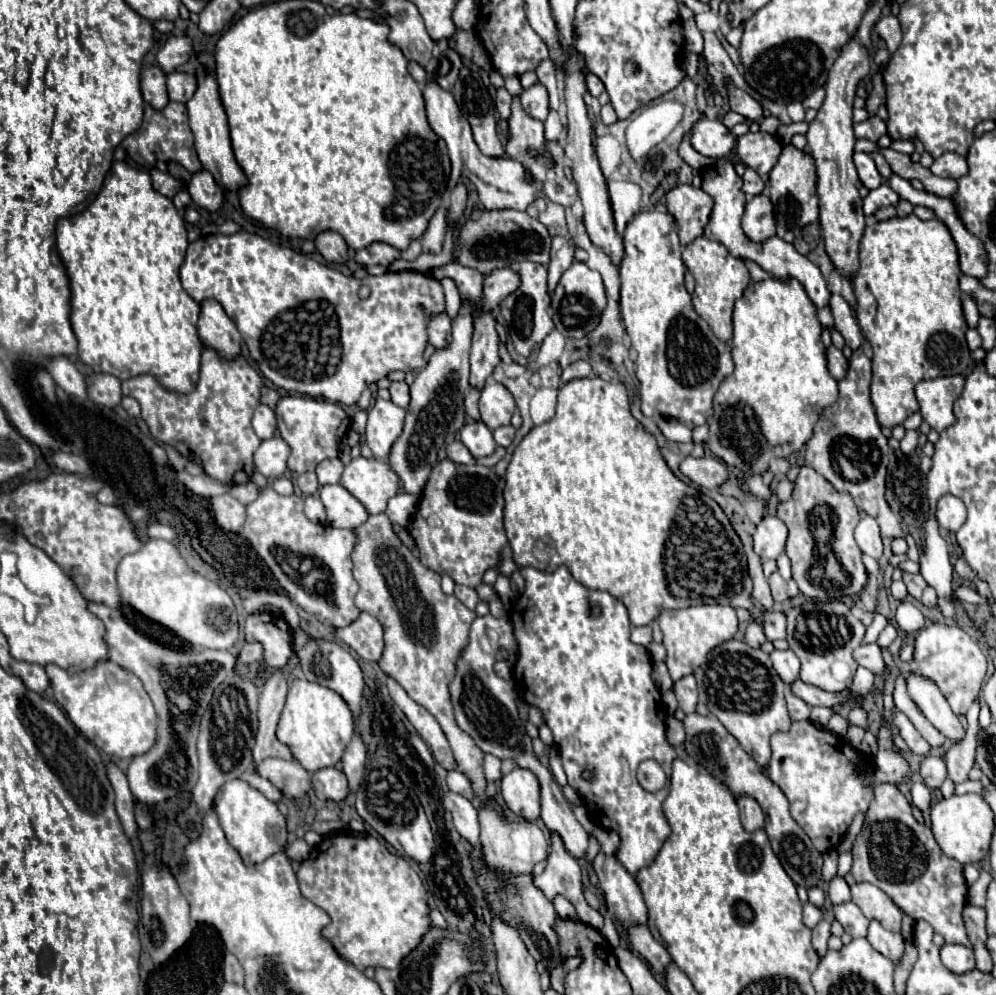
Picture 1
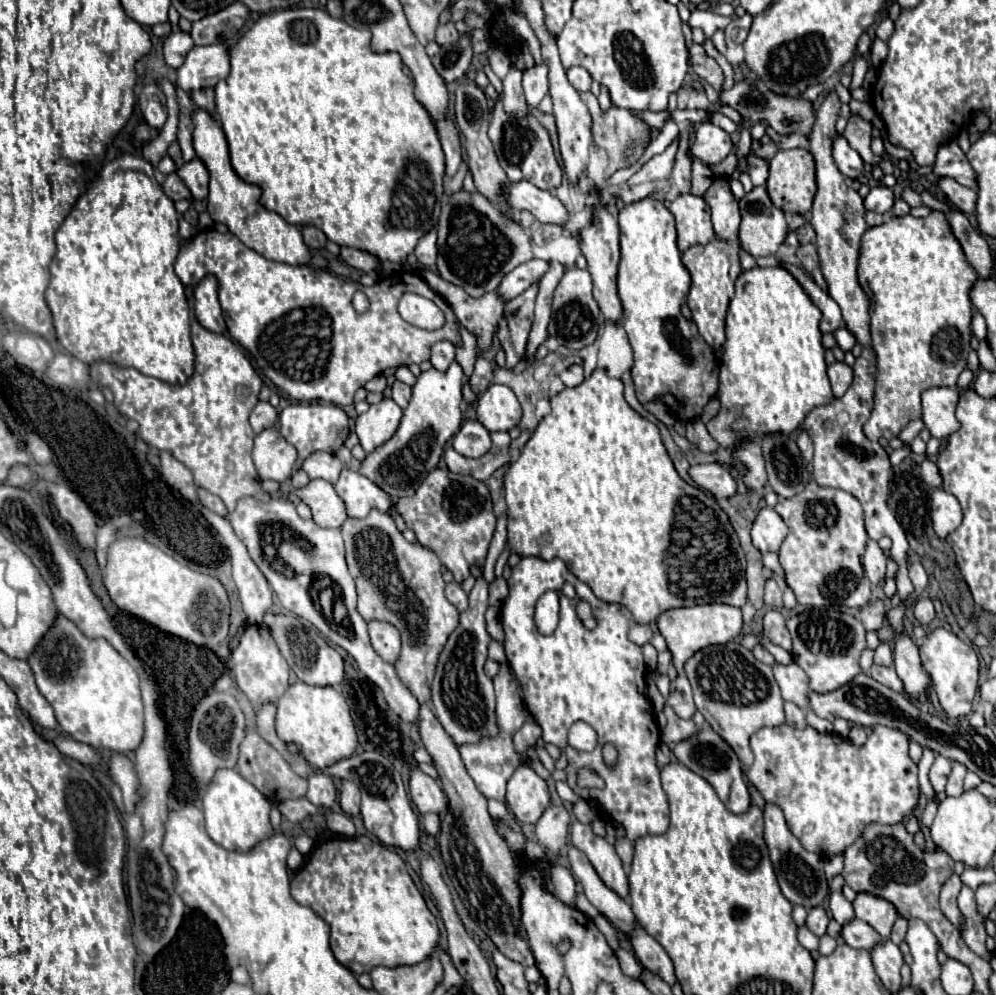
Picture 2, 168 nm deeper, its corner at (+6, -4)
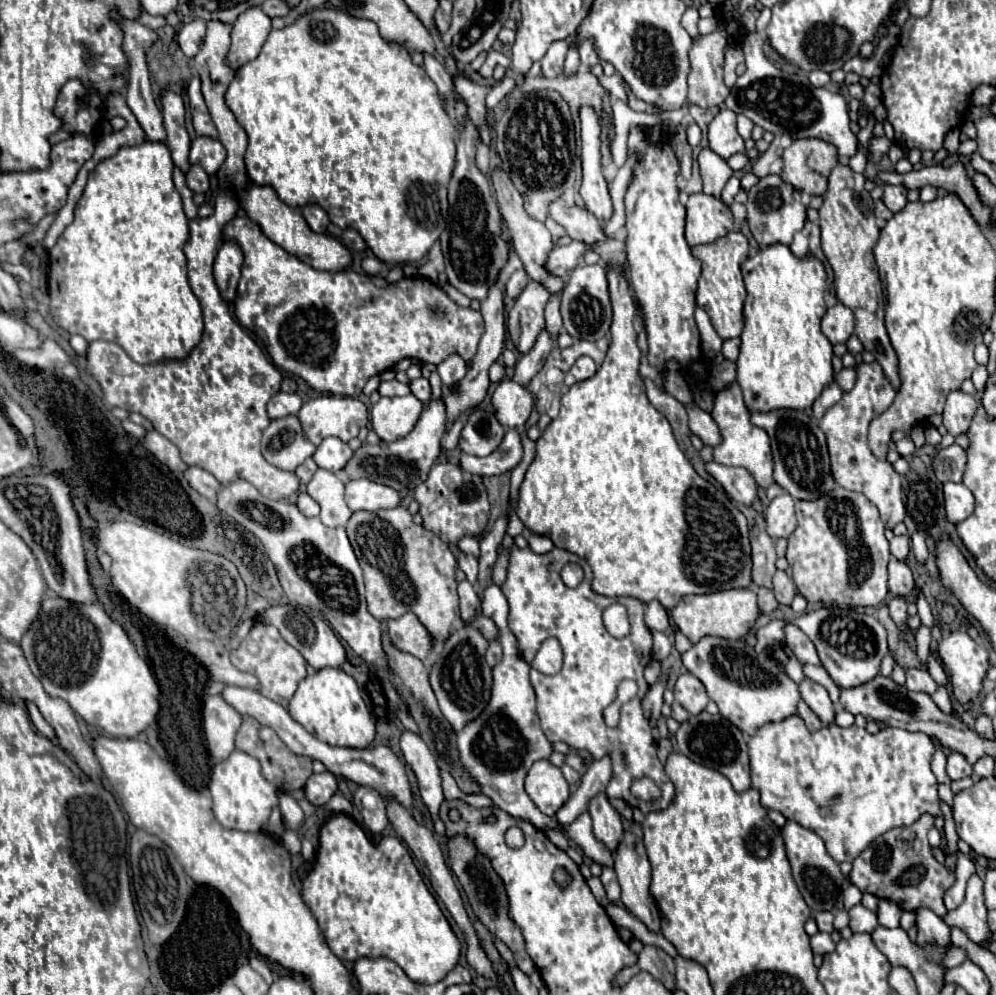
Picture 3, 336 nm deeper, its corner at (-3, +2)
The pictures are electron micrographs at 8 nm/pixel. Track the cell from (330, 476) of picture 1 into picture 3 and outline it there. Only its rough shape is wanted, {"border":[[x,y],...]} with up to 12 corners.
{"border":[[325,438],[313,460],[339,474],[353,450],[339,438]]}

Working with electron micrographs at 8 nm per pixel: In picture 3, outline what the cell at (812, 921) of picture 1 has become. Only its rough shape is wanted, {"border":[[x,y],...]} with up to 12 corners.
{"border":[[817,932],[811,938],[813,954],[821,956],[835,950],[829,934]]}

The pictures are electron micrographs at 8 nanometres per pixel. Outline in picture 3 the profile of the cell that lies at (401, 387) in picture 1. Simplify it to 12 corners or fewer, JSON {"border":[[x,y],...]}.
{"border":[[427,378],[413,380],[413,392],[423,404],[431,400]]}

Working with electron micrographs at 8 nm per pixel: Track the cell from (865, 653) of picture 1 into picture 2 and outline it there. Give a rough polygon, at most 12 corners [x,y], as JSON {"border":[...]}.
{"border":[[872,664],[870,676],[876,682],[904,692],[894,668]]}

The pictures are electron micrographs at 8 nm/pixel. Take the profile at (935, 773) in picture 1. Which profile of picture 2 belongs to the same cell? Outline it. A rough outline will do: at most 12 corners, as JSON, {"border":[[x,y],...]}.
{"border":[[936,756],[930,768],[934,792],[944,792],[950,760]]}

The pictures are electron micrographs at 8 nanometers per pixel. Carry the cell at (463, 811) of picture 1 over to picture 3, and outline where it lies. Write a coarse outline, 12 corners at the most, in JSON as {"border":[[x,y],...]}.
{"border":[[403,730],[401,752],[419,780],[429,812],[443,802],[439,766],[415,732]]}

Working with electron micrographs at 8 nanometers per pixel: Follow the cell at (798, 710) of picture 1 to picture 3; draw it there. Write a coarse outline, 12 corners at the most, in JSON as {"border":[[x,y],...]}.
{"border":[[799,702],[797,714],[805,720],[809,730],[819,730],[823,724],[817,714]]}

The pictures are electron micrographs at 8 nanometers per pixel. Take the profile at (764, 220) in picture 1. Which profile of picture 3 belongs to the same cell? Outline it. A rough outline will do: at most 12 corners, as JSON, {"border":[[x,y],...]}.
{"border":[[781,176],[747,194],[747,222],[759,246],[791,244],[807,210]]}

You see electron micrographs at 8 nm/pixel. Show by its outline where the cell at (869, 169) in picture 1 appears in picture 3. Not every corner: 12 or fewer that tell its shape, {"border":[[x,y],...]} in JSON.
{"border":[[765,38],[743,42],[745,74],[725,106],[771,134],[857,152],[847,102],[781,70]]}

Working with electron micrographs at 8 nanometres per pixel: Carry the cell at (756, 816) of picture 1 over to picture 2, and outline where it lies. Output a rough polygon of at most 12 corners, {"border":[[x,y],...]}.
{"border":[[710,728],[674,756],[744,814],[750,794],[734,750]]}

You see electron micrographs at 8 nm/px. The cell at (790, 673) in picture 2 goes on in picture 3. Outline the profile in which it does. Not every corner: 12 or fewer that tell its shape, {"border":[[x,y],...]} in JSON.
{"border":[[809,678],[799,684],[807,706],[825,726],[835,724],[827,690]]}

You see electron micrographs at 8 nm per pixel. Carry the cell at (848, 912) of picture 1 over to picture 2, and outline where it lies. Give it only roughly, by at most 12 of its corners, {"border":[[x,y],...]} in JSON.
{"border":[[864,920],[842,926],[842,938],[852,948],[870,950],[878,932]]}

